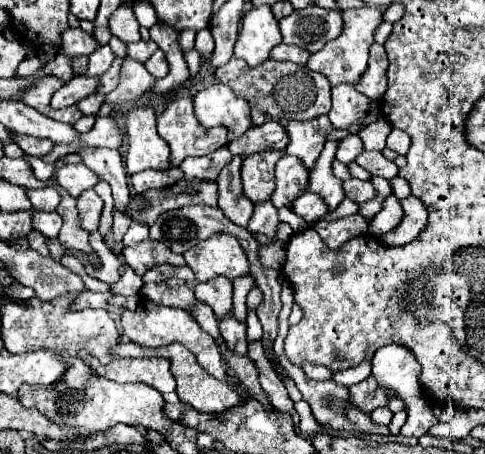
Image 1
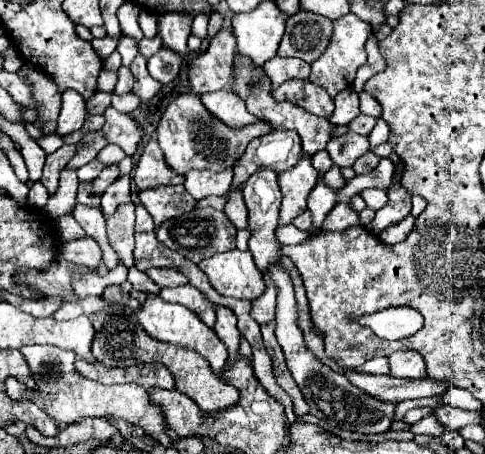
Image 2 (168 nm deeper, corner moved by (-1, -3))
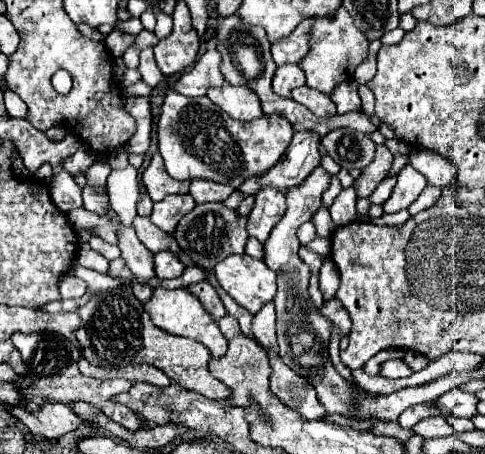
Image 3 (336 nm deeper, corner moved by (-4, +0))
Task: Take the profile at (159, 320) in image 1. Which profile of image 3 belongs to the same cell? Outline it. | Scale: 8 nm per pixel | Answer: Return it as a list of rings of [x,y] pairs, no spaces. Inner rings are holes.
[[[155,287],[153,297],[145,303],[145,311],[151,315],[151,319],[157,327],[161,327],[173,335],[191,337],[191,339],[203,343],[211,351],[211,357],[221,357],[227,353],[227,339],[219,331],[217,321],[205,311],[205,307],[199,303],[197,297],[191,295],[191,291],[187,287],[179,287],[179,289]]]

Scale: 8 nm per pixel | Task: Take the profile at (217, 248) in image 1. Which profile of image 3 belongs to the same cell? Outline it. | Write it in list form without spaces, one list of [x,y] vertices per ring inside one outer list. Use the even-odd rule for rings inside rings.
[[[229,255],[223,263],[217,263],[213,271],[219,285],[251,315],[275,297],[275,271],[271,271],[265,261],[249,255]]]

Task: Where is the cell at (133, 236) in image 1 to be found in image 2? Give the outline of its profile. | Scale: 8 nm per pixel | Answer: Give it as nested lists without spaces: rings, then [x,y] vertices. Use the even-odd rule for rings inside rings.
[[[138,204],[136,206],[136,232],[154,232],[154,222],[152,222],[152,216],[148,214],[148,210]]]

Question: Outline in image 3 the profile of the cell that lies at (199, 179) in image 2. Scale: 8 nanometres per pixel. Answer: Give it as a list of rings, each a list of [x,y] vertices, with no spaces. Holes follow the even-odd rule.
[[[203,179],[191,181],[191,189],[189,189],[189,195],[193,197],[193,201],[197,205],[211,203],[211,201],[225,201],[231,193],[233,193],[233,187],[221,185],[221,183],[203,181]]]

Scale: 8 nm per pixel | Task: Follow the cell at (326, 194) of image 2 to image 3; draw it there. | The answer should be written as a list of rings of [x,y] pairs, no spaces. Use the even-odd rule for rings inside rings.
[[[321,207],[321,209],[313,215],[311,221],[313,221],[313,225],[315,225],[319,237],[331,237],[331,233],[333,233],[333,229],[335,229],[335,223],[331,221],[329,211],[327,211],[325,207]]]

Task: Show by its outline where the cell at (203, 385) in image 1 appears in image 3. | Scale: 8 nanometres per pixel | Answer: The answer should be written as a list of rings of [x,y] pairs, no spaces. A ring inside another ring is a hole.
[[[129,285],[95,293],[89,303],[77,309],[77,313],[83,319],[83,327],[75,331],[75,337],[81,345],[83,357],[89,359],[89,363],[99,367],[127,367],[135,363],[147,363],[161,369],[171,379],[171,383],[177,383],[189,391],[197,391],[209,399],[223,401],[231,395],[229,387],[215,381],[207,369],[211,359],[209,349],[193,339],[175,337],[153,325],[149,313],[131,293]]]

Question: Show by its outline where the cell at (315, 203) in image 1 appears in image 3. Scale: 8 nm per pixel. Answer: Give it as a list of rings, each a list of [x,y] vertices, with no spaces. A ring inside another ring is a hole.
[[[307,221],[307,223],[303,223],[299,229],[297,229],[297,237],[299,237],[299,241],[301,241],[301,245],[307,245],[307,243],[311,243],[315,237],[317,237],[317,233],[315,233],[315,227],[313,227],[313,223],[311,221]]]

